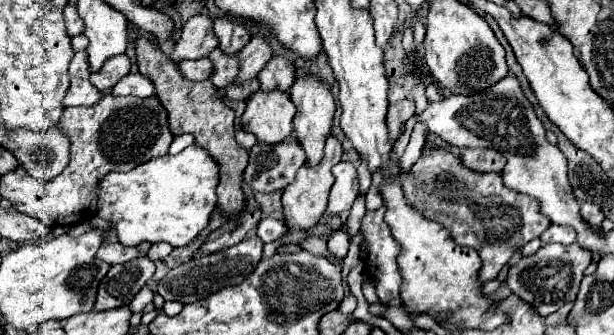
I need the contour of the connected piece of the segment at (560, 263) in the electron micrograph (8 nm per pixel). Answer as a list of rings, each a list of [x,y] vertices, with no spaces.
[[[559,243],[543,245],[535,255],[523,257],[515,265],[509,267],[507,285],[523,301],[531,303],[539,315],[549,315],[549,313],[555,313],[565,303],[575,301],[583,273],[589,267],[589,263],[591,263],[591,253],[581,249],[577,243],[573,243],[573,245],[559,245]]]

